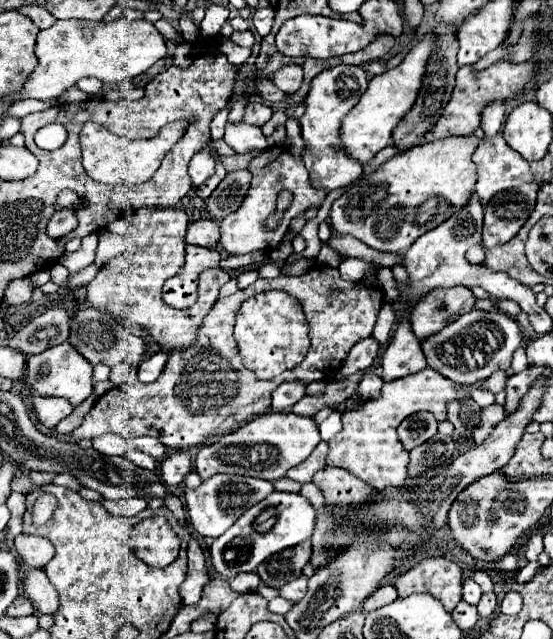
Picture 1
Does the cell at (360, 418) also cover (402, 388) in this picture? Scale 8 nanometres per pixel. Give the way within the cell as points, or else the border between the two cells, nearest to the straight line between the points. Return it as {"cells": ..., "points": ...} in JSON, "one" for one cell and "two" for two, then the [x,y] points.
{"cells":"one","points":[[381,407]]}

